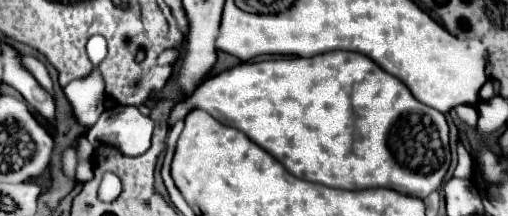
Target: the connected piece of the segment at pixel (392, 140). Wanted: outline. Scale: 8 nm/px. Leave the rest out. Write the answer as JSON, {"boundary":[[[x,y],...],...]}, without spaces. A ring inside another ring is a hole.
{"boundary":[[[328,51],[314,57],[242,63],[232,67],[204,81],[188,101],[176,103],[166,119],[168,127],[184,119],[192,109],[206,109],[220,123],[228,121],[228,125],[234,125],[262,149],[272,153],[288,173],[326,187],[350,191],[388,187],[424,199],[444,185],[450,167],[446,117],[416,101],[400,79],[380,69],[372,59],[352,51]]]}

